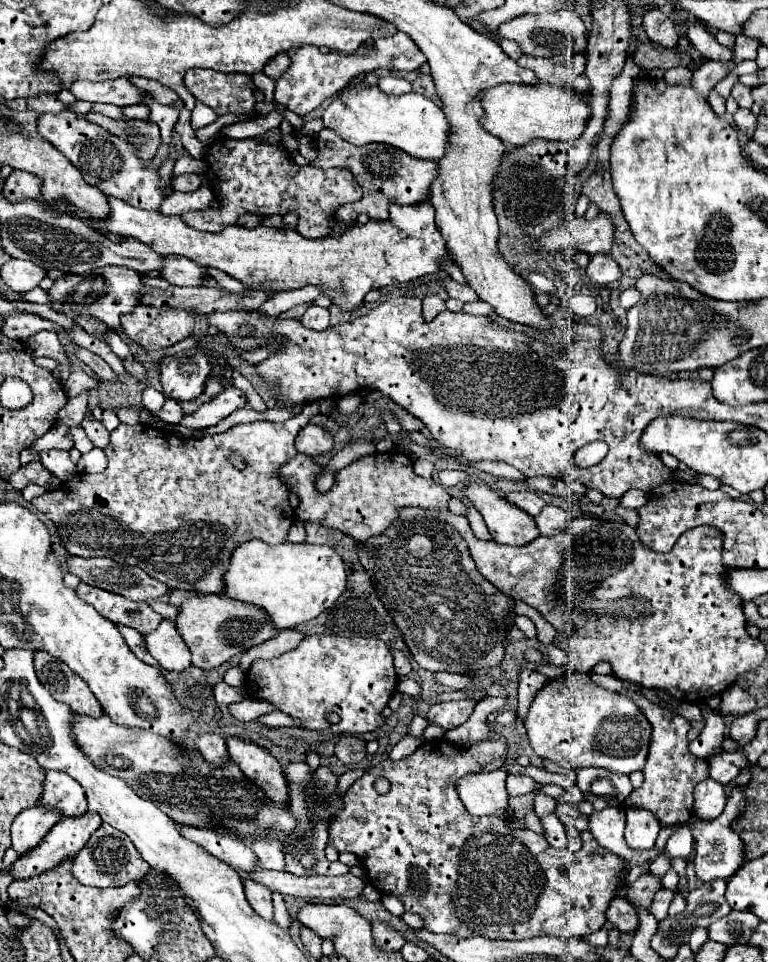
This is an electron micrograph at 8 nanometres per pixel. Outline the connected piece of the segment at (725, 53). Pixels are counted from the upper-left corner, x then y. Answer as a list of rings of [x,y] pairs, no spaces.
[[[691,27],[691,43],[695,43],[695,49],[711,61],[731,61],[733,57],[731,49],[717,43],[709,27],[707,31],[703,31],[703,27]]]

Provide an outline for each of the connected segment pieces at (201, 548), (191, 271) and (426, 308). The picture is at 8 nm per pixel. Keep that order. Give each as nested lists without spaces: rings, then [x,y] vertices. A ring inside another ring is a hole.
[[[307,403],[299,415],[283,423],[255,421],[235,425],[225,433],[201,439],[181,439],[175,433],[153,427],[147,431],[147,427],[141,423],[121,423],[111,433],[111,441],[105,447],[109,465],[103,473],[77,473],[75,479],[63,483],[55,491],[35,497],[31,503],[39,513],[55,523],[61,545],[69,555],[109,557],[125,565],[141,567],[147,575],[171,589],[219,595],[223,593],[223,573],[227,571],[231,551],[237,545],[251,539],[277,545],[287,539],[287,531],[295,521],[295,513],[289,505],[289,489],[279,479],[279,469],[287,463],[287,459],[297,455],[293,441],[313,415],[315,403]],[[233,451],[243,459],[249,455],[245,469],[231,467],[227,457]]]
[[[167,255],[163,261],[161,277],[167,279],[171,285],[179,287],[199,287],[207,277],[207,269],[191,263],[189,259],[179,259],[177,255]]]
[[[427,295],[423,299],[423,317],[427,321],[433,321],[443,309],[445,309],[445,301],[441,297],[437,297],[437,295]]]

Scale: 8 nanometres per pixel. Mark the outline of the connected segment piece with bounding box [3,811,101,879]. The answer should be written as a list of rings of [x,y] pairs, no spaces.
[[[87,811],[87,813],[85,813],[83,817],[79,817],[79,819],[63,819],[63,821],[59,821],[59,823],[45,835],[43,843],[41,843],[39,847],[35,847],[35,851],[31,851],[31,853],[19,857],[13,865],[5,867],[3,871],[9,873],[13,879],[31,879],[31,877],[37,877],[37,875],[49,871],[49,869],[53,869],[57,863],[63,863],[65,859],[75,857],[75,855],[81,851],[81,847],[87,843],[87,839],[91,837],[91,833],[99,829],[99,825],[101,825],[99,815],[95,815],[95,813],[91,813],[91,811]]]

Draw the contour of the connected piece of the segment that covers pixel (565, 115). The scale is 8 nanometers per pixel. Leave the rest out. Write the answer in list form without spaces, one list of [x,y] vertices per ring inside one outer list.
[[[503,83],[489,89],[481,103],[485,109],[483,127],[499,137],[509,147],[523,147],[533,139],[575,143],[591,119],[591,107],[587,105],[589,91],[577,91],[575,87],[553,87],[549,83],[537,85],[511,85]]]

